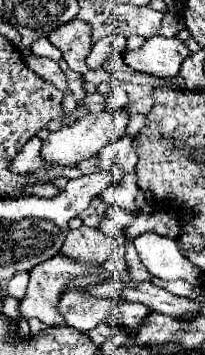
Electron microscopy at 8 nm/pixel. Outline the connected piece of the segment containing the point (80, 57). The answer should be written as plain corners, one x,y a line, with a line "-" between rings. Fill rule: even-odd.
74,18
72,22
62,24
50,32
48,40
64,54
64,60
74,72
86,74
90,70
86,66
86,58
92,46
92,26
88,22

